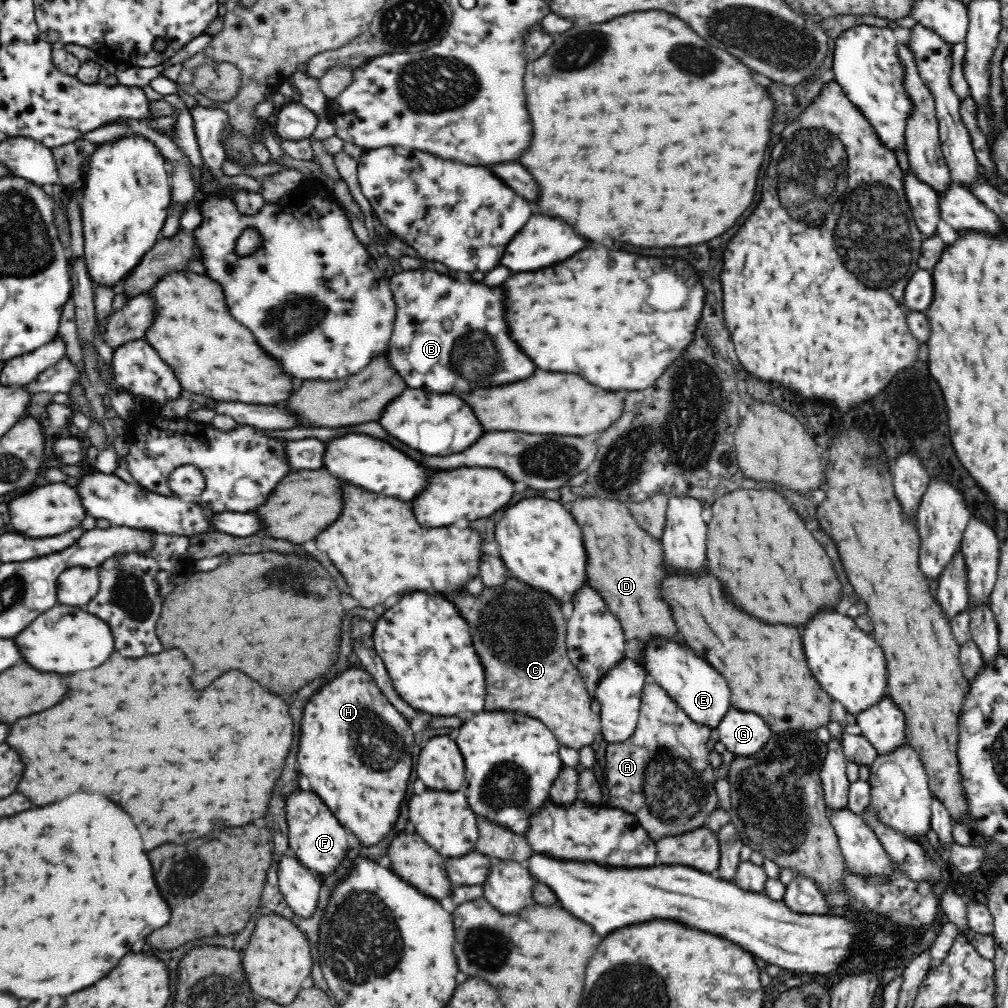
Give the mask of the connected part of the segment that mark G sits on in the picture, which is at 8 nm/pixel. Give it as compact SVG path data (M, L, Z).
M730 708L718 724L720 743L735 758L761 756L771 740L769 726L759 716Z

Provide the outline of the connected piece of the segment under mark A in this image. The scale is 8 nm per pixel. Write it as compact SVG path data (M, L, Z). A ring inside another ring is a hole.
M648 680L643 689L634 735L626 743L606 747L606 780L610 800L608 807L636 816L640 826L648 830L652 842L706 827L709 818L721 808L716 793L717 775L708 762L709 751L706 749L710 734L707 726L692 722L666 691L657 683Z

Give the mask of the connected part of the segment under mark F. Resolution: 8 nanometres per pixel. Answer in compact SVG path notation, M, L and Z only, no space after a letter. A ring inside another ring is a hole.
M296 792L288 800L286 820L288 823L289 850L292 856L304 868L311 870L319 878L336 874L348 856L350 842L348 842L348 834L344 831L344 827L330 812L322 799L313 792Z

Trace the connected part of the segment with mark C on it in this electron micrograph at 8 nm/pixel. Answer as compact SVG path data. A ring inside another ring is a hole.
M515 577L506 578L498 588L485 588L480 598L470 598L462 594L454 598L454 605L464 614L466 622L472 628L474 646L482 656L486 666L486 710L488 712L518 712L524 716L540 719L554 734L560 747L573 748L580 752L582 748L592 747L596 735L601 733L599 714L590 709L590 694L578 669L570 662L567 655L565 638L567 637L567 620L557 600L531 586L520 582Z

